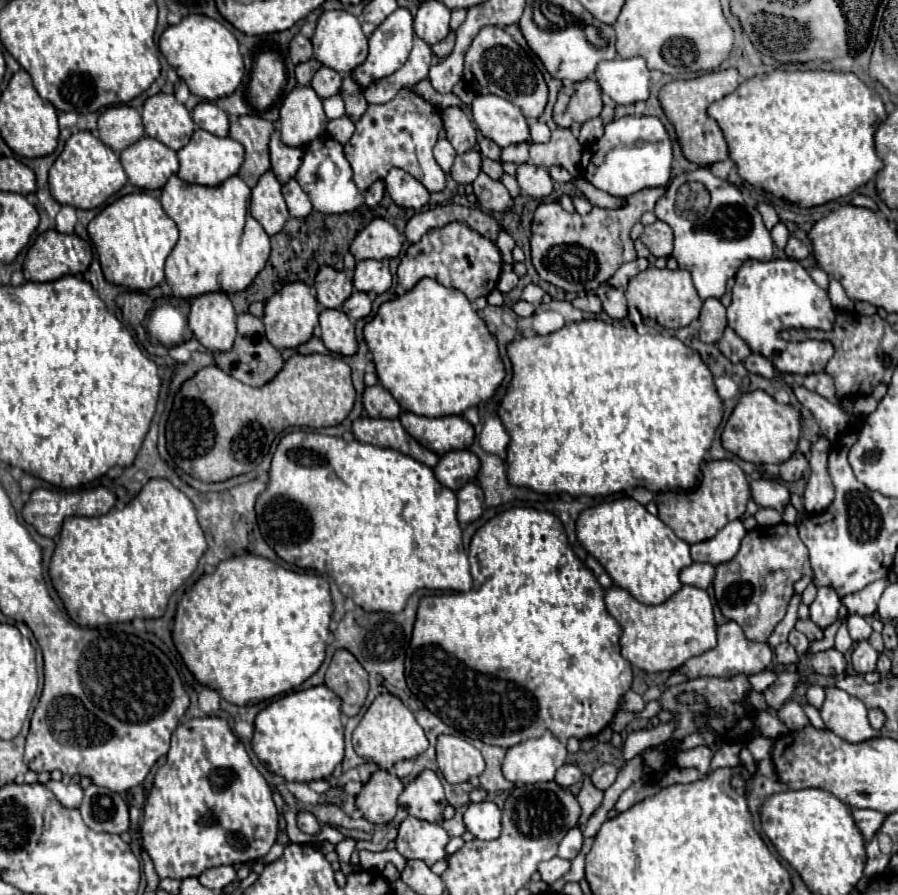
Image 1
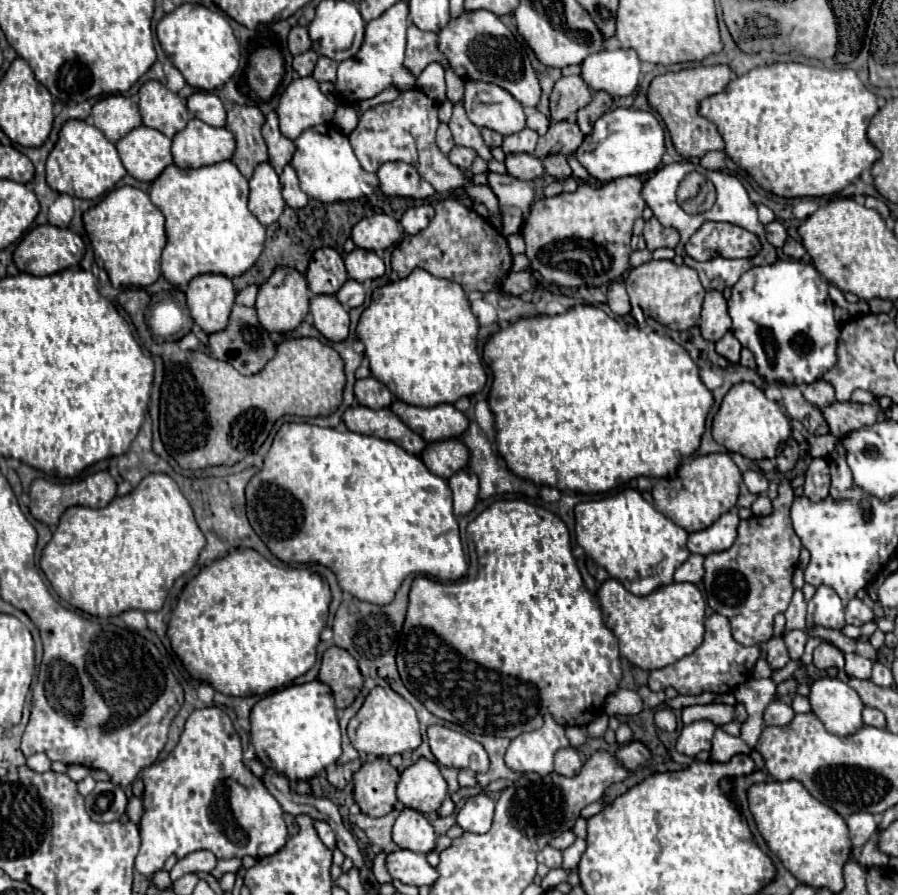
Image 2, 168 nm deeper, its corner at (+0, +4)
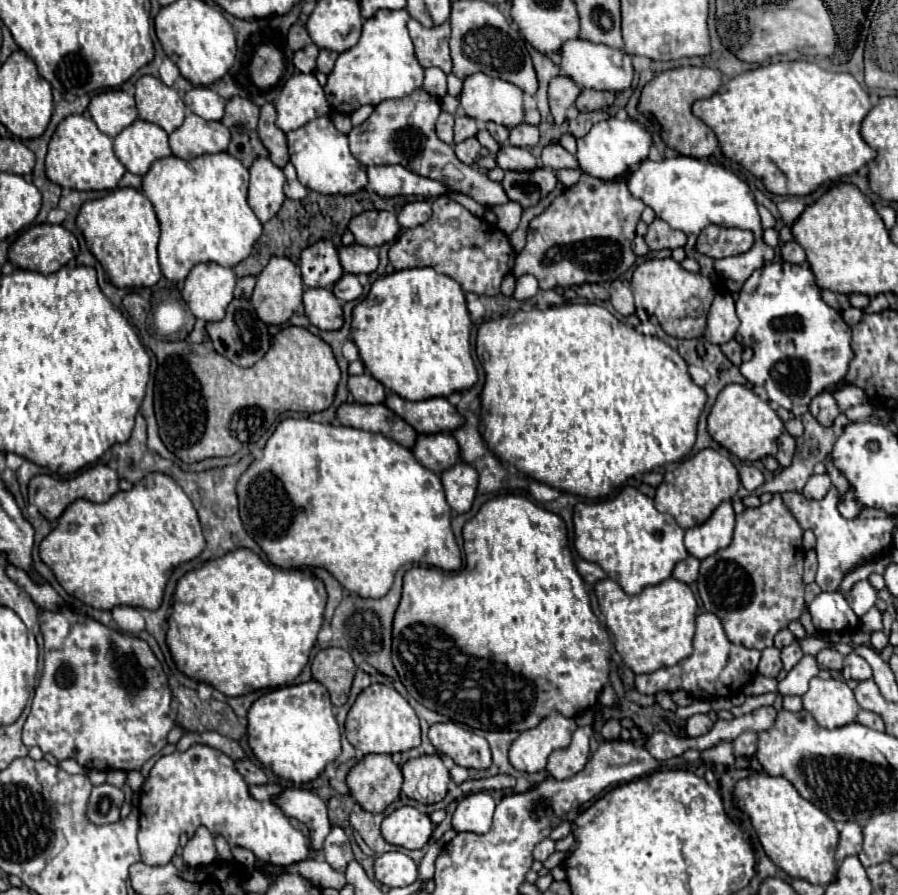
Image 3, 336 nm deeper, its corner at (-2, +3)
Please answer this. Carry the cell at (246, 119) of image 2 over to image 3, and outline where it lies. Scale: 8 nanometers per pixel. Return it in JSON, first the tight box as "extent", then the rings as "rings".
{"extent":[222,97,268,167],"rings":[[[232,97],[226,103],[226,113],[222,123],[230,129],[232,141],[228,145],[228,153],[234,155],[244,167],[250,167],[256,157],[266,157],[268,151],[258,139],[258,115],[260,109],[244,97]]]}

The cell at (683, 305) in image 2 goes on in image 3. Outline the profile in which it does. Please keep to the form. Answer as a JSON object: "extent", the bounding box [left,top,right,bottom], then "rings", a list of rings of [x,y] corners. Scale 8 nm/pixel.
{"extent":[630,257,716,339],"rings":[[[672,257],[648,259],[636,267],[630,285],[634,293],[640,293],[642,307],[648,311],[648,315],[654,315],[668,335],[678,339],[694,339],[704,335],[706,317],[716,293],[708,277],[686,271]]]}

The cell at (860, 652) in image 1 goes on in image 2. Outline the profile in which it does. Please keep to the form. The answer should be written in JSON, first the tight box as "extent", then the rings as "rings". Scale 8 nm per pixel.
{"extent":[844,654,872,678],"rings":[[[844,654],[846,658],[846,674],[854,678],[870,678],[872,662],[868,658],[862,658],[860,654]]]}

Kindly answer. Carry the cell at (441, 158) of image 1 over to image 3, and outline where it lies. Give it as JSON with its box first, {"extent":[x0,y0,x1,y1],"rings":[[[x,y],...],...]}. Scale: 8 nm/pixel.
{"extent":[436,111,454,143],"rings":[[[442,111],[438,121],[436,121],[436,135],[444,141],[444,143],[452,143],[452,127],[454,127],[454,115]]]}

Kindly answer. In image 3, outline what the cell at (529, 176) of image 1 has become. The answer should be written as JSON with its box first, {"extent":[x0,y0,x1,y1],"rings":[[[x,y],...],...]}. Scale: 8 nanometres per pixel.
{"extent":[494,145,536,171],"rings":[[[502,145],[494,157],[496,157],[498,167],[510,169],[510,171],[530,171],[536,167],[534,155],[524,147]]]}

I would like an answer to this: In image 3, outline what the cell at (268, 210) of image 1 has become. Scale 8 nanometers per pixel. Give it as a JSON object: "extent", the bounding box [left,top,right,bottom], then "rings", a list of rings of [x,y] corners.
{"extent":[248,157,284,223],"rings":[[[258,157],[250,165],[250,189],[248,189],[248,205],[260,223],[272,219],[284,203],[284,173],[276,167],[268,157]]]}

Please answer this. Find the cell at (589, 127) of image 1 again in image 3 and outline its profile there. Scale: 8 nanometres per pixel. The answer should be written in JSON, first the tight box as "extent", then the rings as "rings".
{"extent":[576,89,614,111],"rings":[[[582,89],[582,93],[576,99],[576,107],[580,111],[598,111],[606,109],[614,103],[612,91],[594,91],[594,89]]]}

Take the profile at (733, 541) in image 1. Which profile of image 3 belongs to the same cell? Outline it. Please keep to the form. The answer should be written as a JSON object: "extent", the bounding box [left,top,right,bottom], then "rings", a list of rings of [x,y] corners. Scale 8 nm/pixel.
{"extent":[686,501,734,559],"rings":[[[730,501],[720,503],[714,513],[700,525],[686,529],[686,549],[698,559],[706,559],[730,545],[734,533],[734,509]]]}

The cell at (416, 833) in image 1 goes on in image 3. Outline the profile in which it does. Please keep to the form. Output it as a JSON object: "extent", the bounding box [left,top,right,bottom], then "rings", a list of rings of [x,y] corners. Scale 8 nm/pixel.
{"extent":[382,807,432,849],"rings":[[[398,807],[382,821],[382,837],[404,849],[424,849],[432,835],[432,821],[414,807]]]}

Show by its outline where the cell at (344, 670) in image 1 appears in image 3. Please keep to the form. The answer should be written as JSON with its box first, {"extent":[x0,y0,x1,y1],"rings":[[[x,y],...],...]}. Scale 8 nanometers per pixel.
{"extent":[312,647,356,707],"rings":[[[340,647],[322,649],[316,653],[312,661],[312,677],[328,689],[334,707],[346,703],[354,679],[354,671],[356,667],[354,661],[350,659],[350,653]]]}

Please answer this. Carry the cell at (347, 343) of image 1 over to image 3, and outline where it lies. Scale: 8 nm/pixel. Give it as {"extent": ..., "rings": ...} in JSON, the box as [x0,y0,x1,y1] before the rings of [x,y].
{"extent":[302,289,342,331],"rings":[[[306,289],[302,301],[306,317],[318,329],[332,331],[342,327],[342,307],[330,289]]]}

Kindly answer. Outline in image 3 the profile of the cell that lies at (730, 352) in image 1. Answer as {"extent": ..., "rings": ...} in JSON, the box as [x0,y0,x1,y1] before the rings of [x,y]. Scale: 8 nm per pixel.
{"extent":[722,339,742,367],"rings":[[[736,339],[724,343],[724,345],[722,345],[722,353],[724,353],[736,367],[740,367],[740,363],[742,363],[742,359],[740,359],[740,355],[742,355],[742,347],[740,347],[740,343],[738,343]]]}

